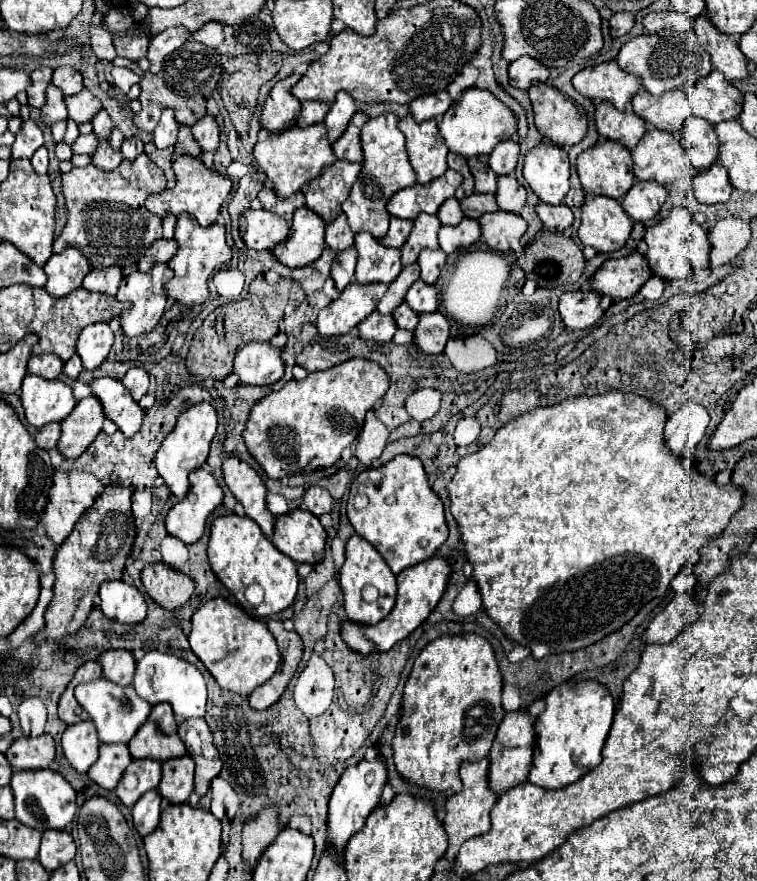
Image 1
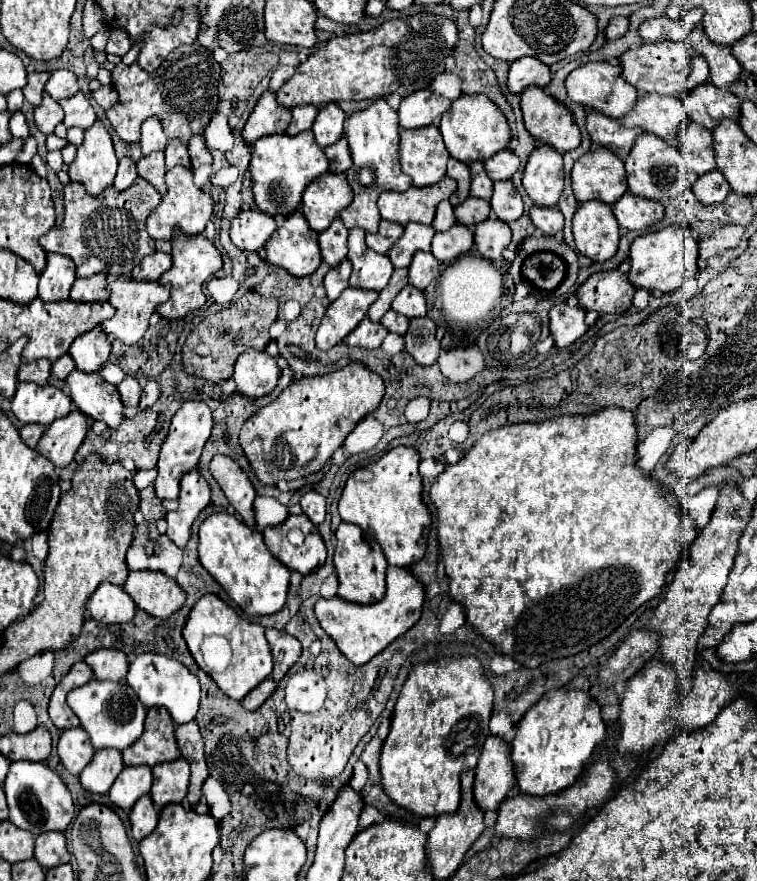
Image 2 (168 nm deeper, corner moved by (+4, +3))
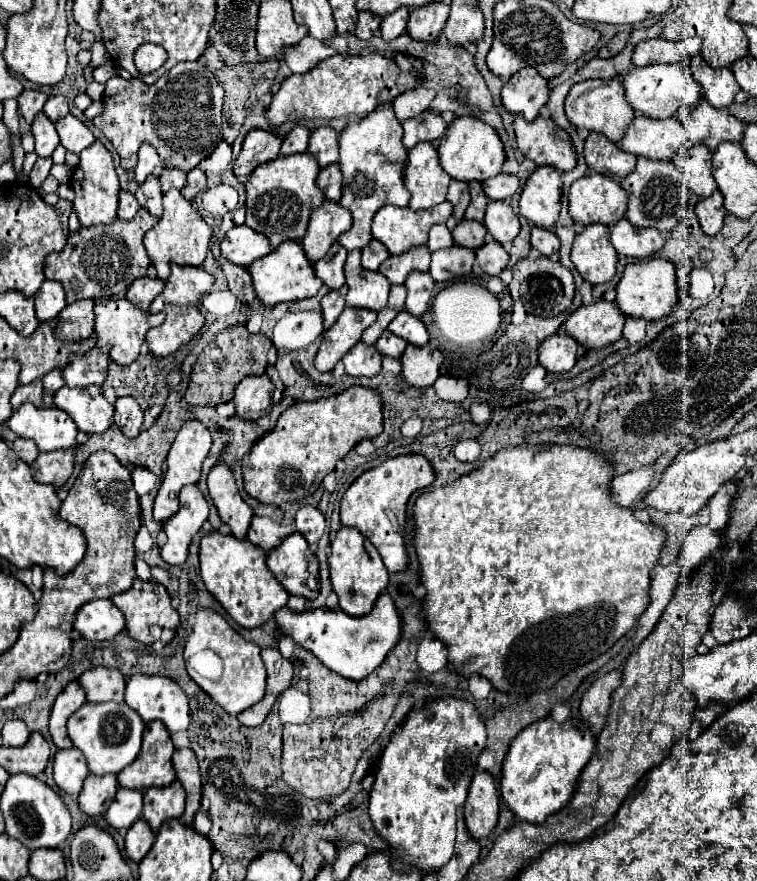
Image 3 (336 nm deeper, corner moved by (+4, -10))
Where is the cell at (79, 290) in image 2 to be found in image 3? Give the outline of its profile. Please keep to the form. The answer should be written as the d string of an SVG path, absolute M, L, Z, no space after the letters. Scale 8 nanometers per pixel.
M80 300L68 304L56 318L56 338L64 342L86 340L94 330L94 300Z

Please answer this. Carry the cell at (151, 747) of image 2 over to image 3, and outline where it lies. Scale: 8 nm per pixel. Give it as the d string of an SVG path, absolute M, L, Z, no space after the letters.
M160 722L146 724L140 756L118 774L118 786L148 790L172 784L176 780L176 772L170 762L172 754L174 754L174 744L164 724Z

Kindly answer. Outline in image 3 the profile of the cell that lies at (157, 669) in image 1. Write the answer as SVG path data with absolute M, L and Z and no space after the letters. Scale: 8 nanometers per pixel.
M144 674L130 676L128 684L126 684L124 702L132 710L136 710L144 722L152 722L152 720L164 722L164 726L168 728L170 734L174 734L178 730L186 730L188 724L190 724L188 698L184 696L182 688L174 680L168 680L164 676L144 676Z

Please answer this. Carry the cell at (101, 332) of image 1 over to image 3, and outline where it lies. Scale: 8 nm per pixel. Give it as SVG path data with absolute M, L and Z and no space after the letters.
M94 346L92 350L88 350L86 354L76 354L72 356L70 364L62 370L64 382L66 386L90 386L90 384L102 384L106 380L106 372L108 372L108 348L98 348Z

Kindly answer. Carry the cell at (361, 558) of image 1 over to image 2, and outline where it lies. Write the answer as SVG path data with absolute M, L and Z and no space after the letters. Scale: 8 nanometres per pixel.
M340 523L336 529L336 551L334 551L334 567L340 579L338 597L344 601L370 605L378 603L386 595L386 559L380 549L372 549L370 541L362 533L358 525Z

